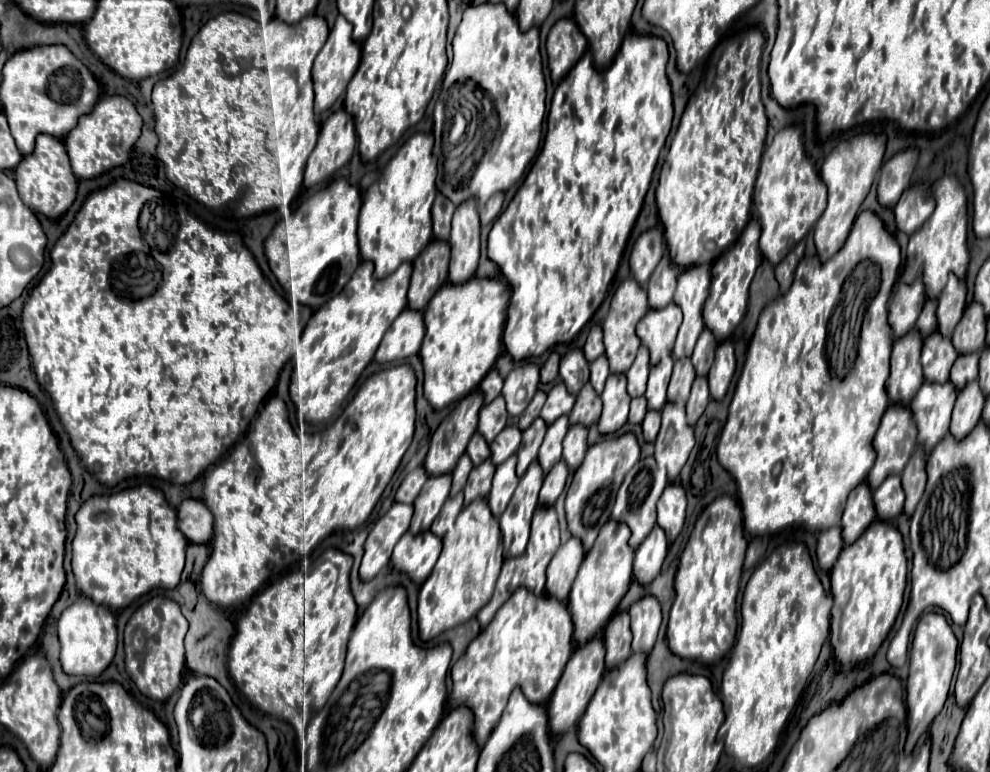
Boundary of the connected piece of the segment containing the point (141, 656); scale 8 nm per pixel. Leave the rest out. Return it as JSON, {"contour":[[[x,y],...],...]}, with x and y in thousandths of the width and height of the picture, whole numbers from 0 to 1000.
{"contour":[[[163,771],[153,773],[130,802],[126,812],[126,861],[144,900],[165,908],[183,887],[187,867],[185,825],[189,812],[191,807],[185,799],[181,781]]]}

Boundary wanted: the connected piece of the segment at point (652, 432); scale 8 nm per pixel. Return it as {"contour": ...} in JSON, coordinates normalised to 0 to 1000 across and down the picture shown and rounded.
{"contour":[[[656,530],[652,543],[649,543],[649,563],[652,563],[652,571],[660,574],[662,566],[664,566],[664,558],[666,558],[666,548],[668,548],[668,535],[666,532],[660,532]]]}

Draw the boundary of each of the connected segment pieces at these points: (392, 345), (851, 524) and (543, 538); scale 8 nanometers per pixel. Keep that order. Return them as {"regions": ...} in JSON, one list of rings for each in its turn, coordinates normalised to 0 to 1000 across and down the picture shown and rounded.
{"regions":[[[[413,398],[405,403],[405,408],[397,416],[395,426],[389,431],[379,465],[383,470],[409,465],[413,460],[423,457],[425,442],[429,434],[429,418],[425,403],[415,403]]],[[[876,626],[866,628],[856,646],[854,665],[852,665],[852,701],[860,706],[882,675],[884,675],[884,654],[880,646],[880,633]]],[[[544,654],[540,659],[540,667],[538,667],[538,677],[536,677],[536,696],[534,696],[534,706],[532,706],[532,714],[524,722],[518,722],[518,724],[510,724],[508,727],[508,734],[506,734],[506,745],[502,750],[502,758],[500,758],[500,766],[498,766],[498,773],[496,778],[482,794],[482,804],[486,812],[492,812],[492,807],[498,802],[498,797],[502,794],[502,789],[514,776],[514,771],[522,763],[522,760],[530,760],[534,766],[538,766],[540,771],[548,771],[548,763],[551,763],[551,737],[557,727],[557,722],[561,719],[565,709],[565,677],[563,677],[563,665],[559,657],[548,657]]]]}

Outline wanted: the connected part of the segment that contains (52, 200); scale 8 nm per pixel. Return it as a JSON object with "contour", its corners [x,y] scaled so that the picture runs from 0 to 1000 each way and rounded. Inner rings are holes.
{"contour":[[[47,172],[37,175],[35,196],[25,201],[15,219],[15,237],[19,255],[23,258],[23,263],[27,263],[27,268],[31,268],[37,276],[43,276],[49,284],[64,278],[72,268],[78,253],[78,232],[72,222],[64,183]]]}

